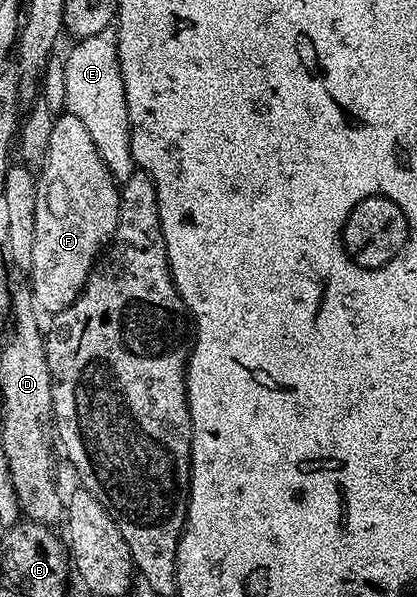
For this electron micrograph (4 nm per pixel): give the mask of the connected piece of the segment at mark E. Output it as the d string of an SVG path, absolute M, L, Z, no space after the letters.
M109 29L102 33L94 33L94 37L79 40L64 59L66 69L66 101L67 114L78 117L82 125L90 132L90 138L110 173L123 181L137 171L136 162L130 149L130 125L126 109L126 89L122 81L122 69L118 61L116 48L116 32Z

